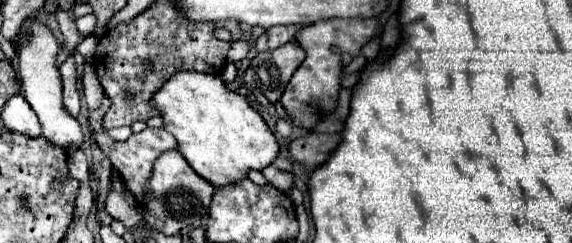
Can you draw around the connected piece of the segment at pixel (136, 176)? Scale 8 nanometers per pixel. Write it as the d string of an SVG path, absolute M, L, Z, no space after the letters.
M107 95L104 96L101 107L95 109L95 111L89 111L87 115L87 125L89 125L89 131L91 131L91 137L95 139L95 143L109 155L109 161L111 165L121 173L121 179L125 181L127 189L137 197L137 201L141 201L141 193L143 193L143 185L145 181L149 181L149 173L151 173L151 167L153 167L153 161L169 151L169 149L175 149L177 147L177 141L171 133L167 133L165 129L155 129L155 127L147 127L145 131L141 133L135 133L131 135L127 141L115 141L111 139L105 129L103 129L103 115L105 111L111 106L111 100Z

